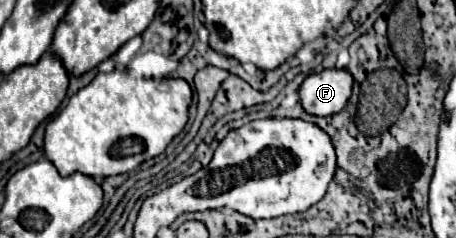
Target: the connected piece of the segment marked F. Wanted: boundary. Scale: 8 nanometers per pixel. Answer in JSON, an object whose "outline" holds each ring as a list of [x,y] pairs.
{"outline":[[[321,70],[305,78],[299,94],[301,104],[309,114],[331,116],[337,114],[349,100],[353,76],[349,70]]]}

